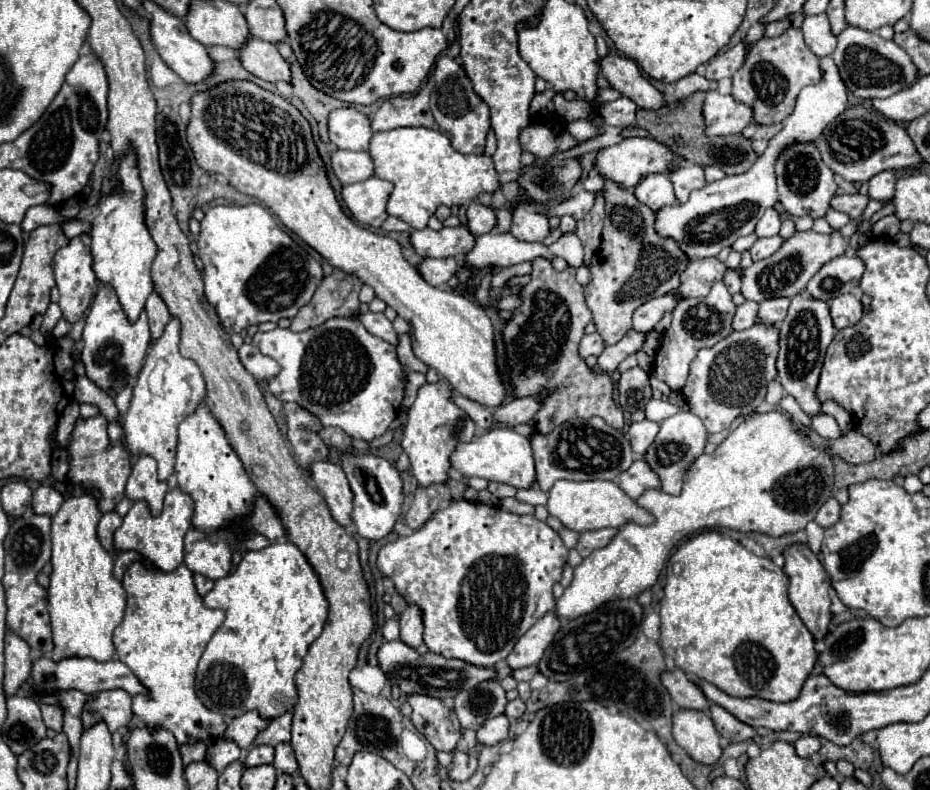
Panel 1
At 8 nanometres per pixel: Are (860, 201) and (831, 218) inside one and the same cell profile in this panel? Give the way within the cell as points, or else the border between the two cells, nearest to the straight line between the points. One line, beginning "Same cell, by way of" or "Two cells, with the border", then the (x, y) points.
Two cells, with the border (831, 207), (834, 210), (837, 210), (838, 212), (843, 212), (844, 214), (847, 214), (851, 218), (851, 220)

